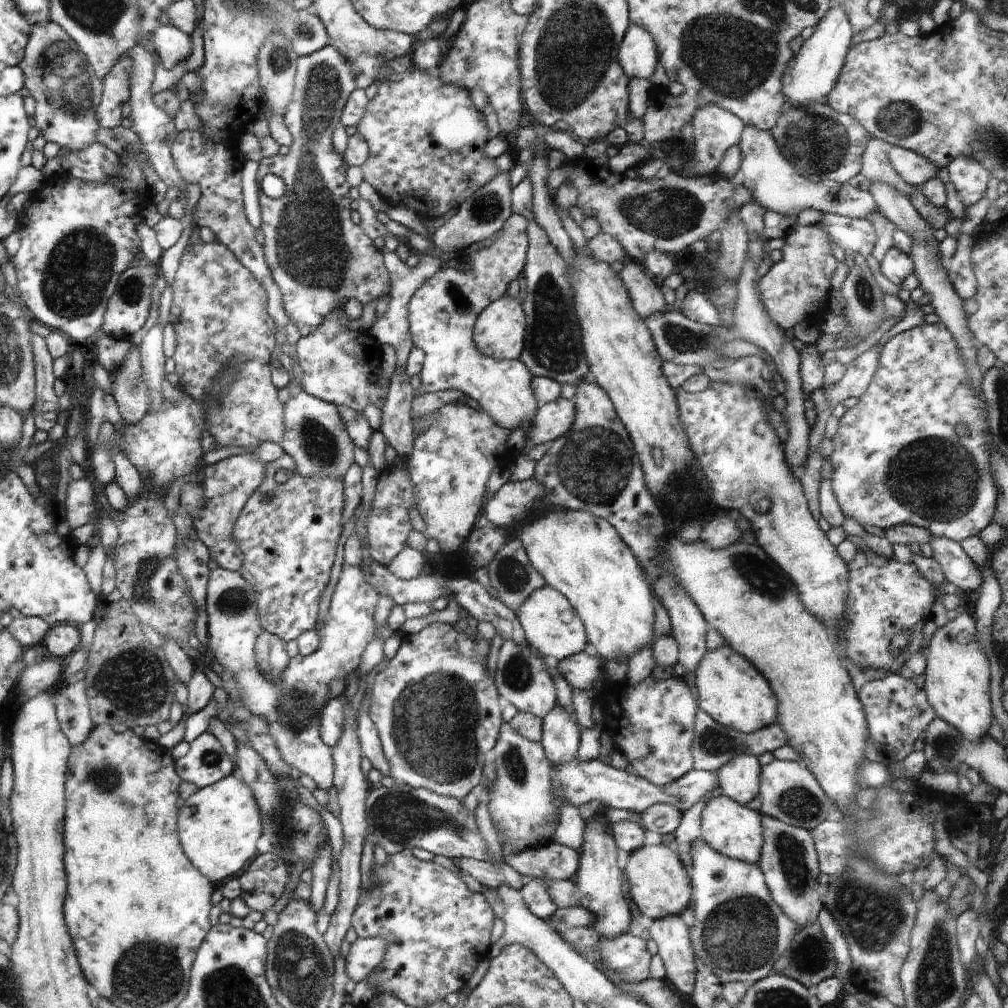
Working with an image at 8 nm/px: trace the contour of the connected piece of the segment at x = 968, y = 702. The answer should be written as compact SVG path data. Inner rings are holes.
M959 614L955 620L938 627L928 646L927 665L925 668L925 690L927 701L934 712L952 727L957 728L966 740L976 740L982 733L988 732L990 724L994 722L991 707L989 660L983 651L983 646L976 639L976 623L971 615Z

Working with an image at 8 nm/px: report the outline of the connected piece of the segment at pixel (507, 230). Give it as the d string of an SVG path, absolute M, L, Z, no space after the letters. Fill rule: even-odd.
M514 213L508 217L501 229L502 235L490 246L468 254L469 265L466 272L441 268L416 290L408 303L409 329L413 345L420 348L425 356L424 366L421 368L421 389L424 392L433 393L446 389L462 391L471 403L484 409L503 429L513 431L522 428L528 434L539 406L533 391L533 373L521 360L505 361L487 357L477 349L473 339L473 328L480 312L506 294L508 284L518 278L522 268L525 268L524 262L527 262L529 236L526 236L526 218Z

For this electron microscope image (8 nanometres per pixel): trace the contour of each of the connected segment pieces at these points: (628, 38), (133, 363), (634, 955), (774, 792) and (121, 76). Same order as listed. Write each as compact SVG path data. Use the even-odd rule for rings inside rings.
M629 25L617 58L631 77L649 80L660 60L660 53L656 41L646 28Z
M131 346L122 365L114 372L112 396L117 402L120 416L128 425L136 424L143 419L151 405L151 394L148 385L141 376L142 363L139 349Z
M624 933L610 941L604 938L601 940L600 956L603 965L610 967L614 972L619 972L629 981L640 982L648 978L648 966L650 966L652 956L646 947L646 940L642 939L641 936Z
M774 759L768 765L762 766L759 792L762 800L761 814L774 817L795 827L812 831L822 821L833 816L831 800L818 784L812 771L804 767L800 761Z
M128 53L103 78L105 90L101 107L97 108L97 120L103 127L120 127L122 122L122 105L129 102L130 75L133 69L132 57Z

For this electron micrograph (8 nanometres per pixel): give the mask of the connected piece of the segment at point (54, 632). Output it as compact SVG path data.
M71 624L50 626L42 642L46 653L60 659L68 658L70 654L78 650L81 644L78 627Z

